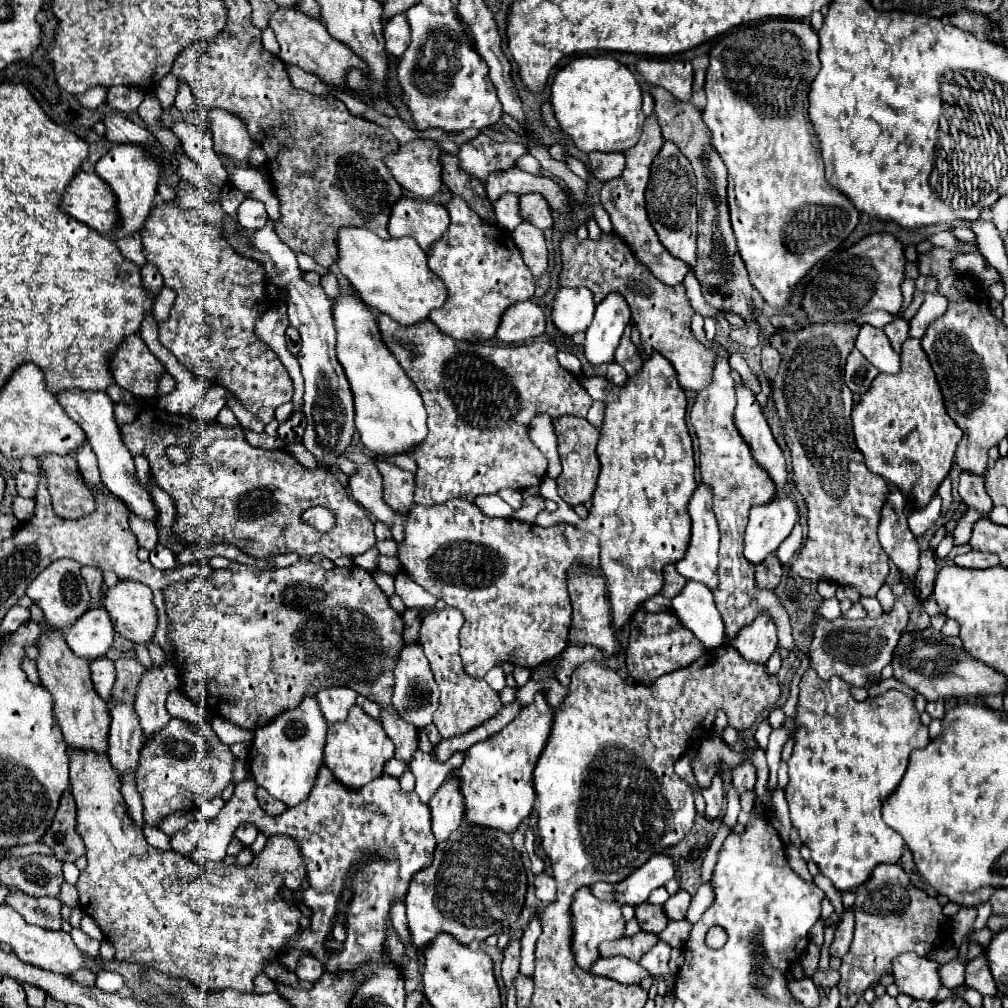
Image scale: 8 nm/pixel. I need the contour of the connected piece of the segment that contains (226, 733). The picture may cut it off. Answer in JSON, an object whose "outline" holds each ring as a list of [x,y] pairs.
{"outline":[[[215,715],[215,717],[213,717],[211,727],[213,727],[213,731],[217,733],[217,737],[219,737],[223,743],[227,743],[227,745],[241,743],[241,741],[251,743],[251,741],[253,741],[253,735],[255,735],[255,731],[245,731],[243,727],[237,727],[235,723],[225,721],[221,715]]]}

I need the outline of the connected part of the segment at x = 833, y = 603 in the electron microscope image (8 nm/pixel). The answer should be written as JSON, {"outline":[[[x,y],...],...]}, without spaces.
{"outline":[[[836,597],[823,600],[823,602],[815,609],[815,616],[822,616],[829,620],[837,619],[841,616],[839,600]]]}

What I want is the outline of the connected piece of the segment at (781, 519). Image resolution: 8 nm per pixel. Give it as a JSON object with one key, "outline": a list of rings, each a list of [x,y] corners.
{"outline":[[[789,495],[765,505],[753,505],[745,531],[745,557],[755,565],[761,563],[769,553],[777,551],[797,521],[797,501]]]}

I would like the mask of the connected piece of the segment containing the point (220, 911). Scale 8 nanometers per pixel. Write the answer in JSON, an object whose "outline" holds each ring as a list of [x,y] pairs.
{"outline":[[[69,751],[69,757],[71,757],[71,763],[69,763],[69,769],[71,769],[71,791],[75,795],[75,801],[77,801],[77,833],[83,837],[85,841],[85,857],[89,861],[89,865],[81,871],[79,875],[79,881],[77,881],[77,889],[79,889],[79,901],[81,901],[81,907],[85,907],[85,913],[91,915],[107,941],[113,943],[115,947],[115,961],[119,963],[137,963],[137,965],[145,965],[157,973],[165,973],[167,977],[171,979],[187,979],[191,981],[193,985],[205,989],[205,991],[225,991],[225,989],[235,989],[239,993],[253,993],[255,989],[255,983],[253,979],[261,973],[265,973],[265,965],[271,963],[271,961],[277,961],[283,953],[285,953],[285,947],[289,943],[289,939],[293,939],[297,933],[299,933],[299,919],[301,919],[301,911],[291,905],[291,903],[285,903],[281,897],[279,897],[279,887],[301,887],[303,879],[305,879],[305,863],[303,863],[303,853],[301,853],[301,847],[285,837],[285,835],[273,835],[269,837],[267,845],[263,847],[263,851],[259,855],[255,855],[255,859],[241,867],[241,865],[225,865],[223,861],[211,861],[211,863],[195,863],[189,855],[181,855],[173,849],[169,851],[159,851],[155,847],[151,847],[147,841],[145,841],[145,835],[141,831],[141,827],[137,827],[133,823],[133,819],[129,817],[127,813],[127,805],[123,801],[123,795],[121,795],[121,781],[117,777],[117,771],[113,769],[111,761],[109,759],[97,759],[97,755],[73,755],[73,751]]]}

